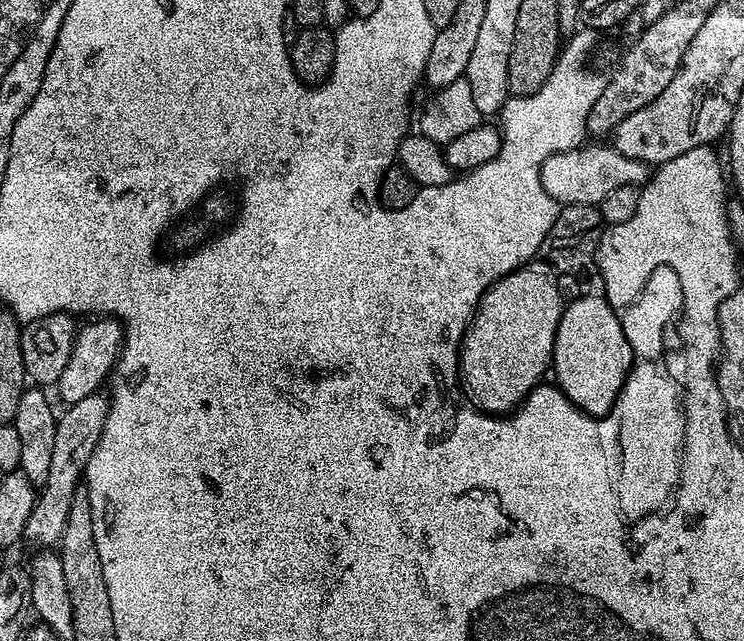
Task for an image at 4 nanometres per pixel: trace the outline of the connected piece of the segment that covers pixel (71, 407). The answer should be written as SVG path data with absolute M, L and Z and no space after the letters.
M99 391L86 394L82 402L69 404L63 409L64 413L59 413L54 434L54 458L50 458L50 474L44 479L34 510L30 510L30 518L26 522L24 540L27 543L40 544L36 546L44 550L59 545L66 530L66 514L70 514L70 502L81 485L84 469L90 462L90 454L94 454L94 446L98 446L102 426L106 426L108 402L109 397Z

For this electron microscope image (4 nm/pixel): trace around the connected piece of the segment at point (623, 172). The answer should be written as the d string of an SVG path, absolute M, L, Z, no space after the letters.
M603 143L581 146L574 150L566 150L546 158L546 162L540 171L540 181L544 187L544 193L550 194L550 198L556 200L557 205L563 206L572 203L588 203L600 205L606 194L618 190L618 186L643 186L649 183L649 165L634 158L626 158L616 148L605 146Z

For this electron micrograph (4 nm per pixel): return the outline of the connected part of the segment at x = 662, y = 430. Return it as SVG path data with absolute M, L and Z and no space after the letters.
M640 362L632 368L614 407L614 416L620 419L618 472L624 477L615 488L620 493L616 506L621 517L632 522L660 512L680 477L681 460L676 456L680 436L676 436L676 424L672 424L676 420L676 396L672 396L672 388L664 388L669 373L656 364Z

